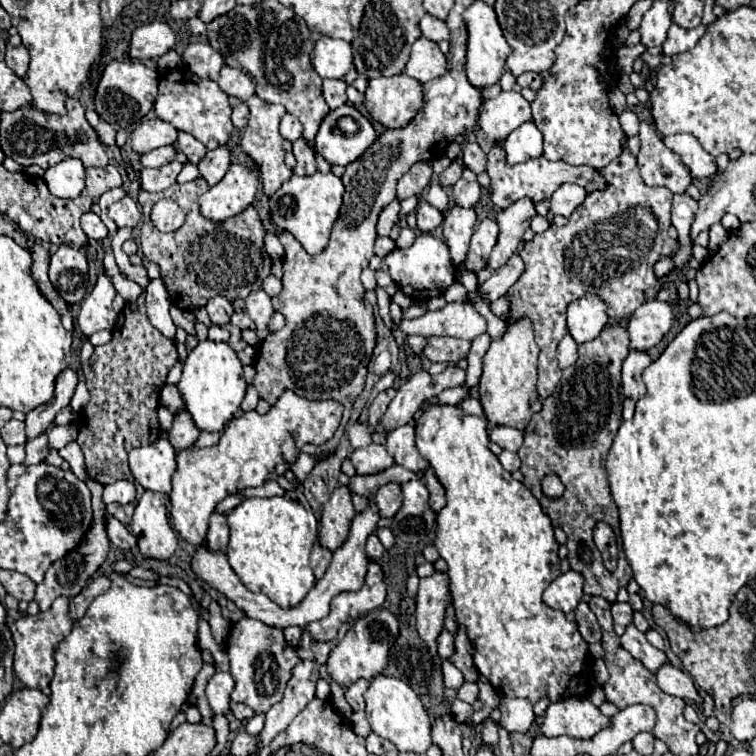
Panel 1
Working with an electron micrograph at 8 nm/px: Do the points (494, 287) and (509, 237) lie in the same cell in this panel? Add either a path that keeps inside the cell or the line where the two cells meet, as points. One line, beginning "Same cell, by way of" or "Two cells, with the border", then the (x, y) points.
Two cells, with the border (479, 284), (489, 279), (490, 275), (494, 274), (494, 271), (505, 265), (506, 261), (514, 253), (518, 252)

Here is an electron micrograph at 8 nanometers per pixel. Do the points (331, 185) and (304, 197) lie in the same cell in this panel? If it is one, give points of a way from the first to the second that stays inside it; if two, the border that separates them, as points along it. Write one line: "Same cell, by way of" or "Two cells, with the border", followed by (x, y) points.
Same cell, by way of (318, 197)

